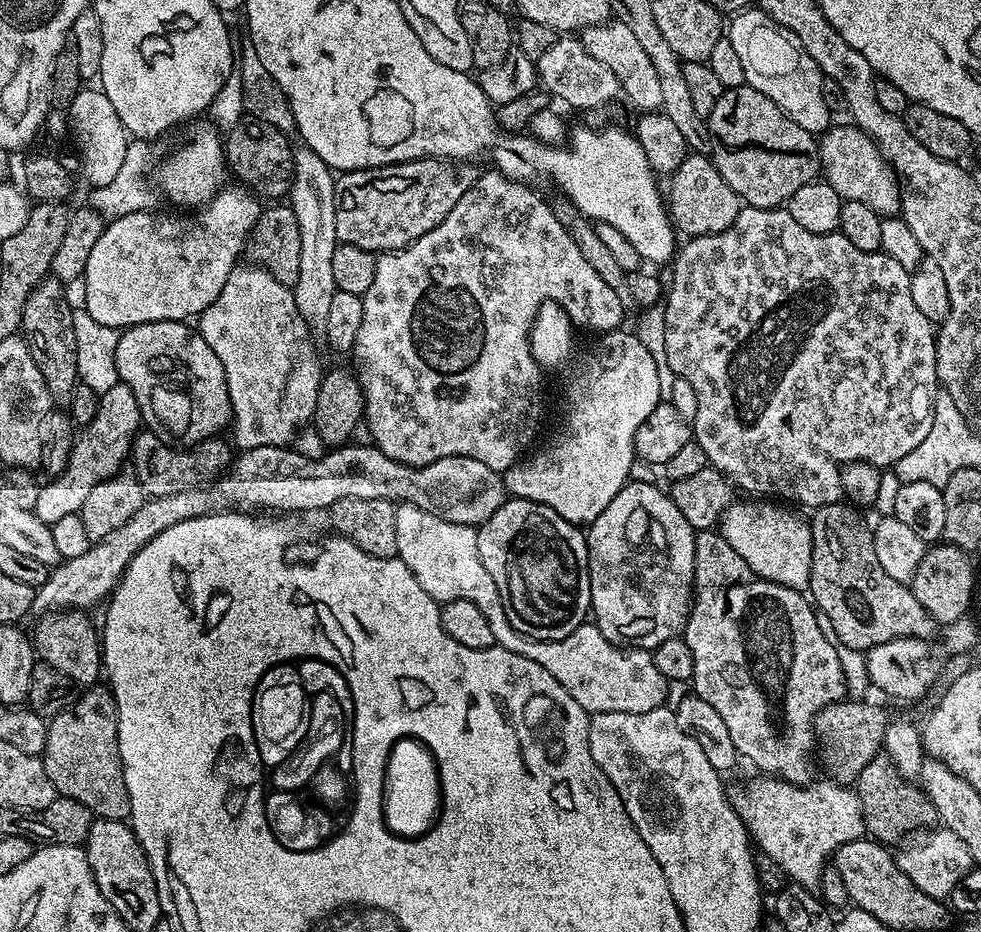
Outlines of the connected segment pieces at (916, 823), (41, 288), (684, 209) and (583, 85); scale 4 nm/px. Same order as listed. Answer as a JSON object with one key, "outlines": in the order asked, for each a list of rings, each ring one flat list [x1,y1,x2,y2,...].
{"outlines":[[[879,754,870,759,854,781,854,791,862,806,867,835,885,846,899,845,913,832,937,827,936,811,928,795,898,771,886,755]],[[45,278,26,298,26,306,22,310,22,335,30,346,30,354,34,354,34,363,42,370,42,378,46,378,46,386,50,390,53,401,57,405,71,405,72,395,80,380,78,368,78,347,74,338,74,306,68,301,65,285,55,278]],[[690,154,686,157,682,166,672,173,670,183,672,185,666,188,666,207,672,226,681,237,713,236,726,230,738,218,741,198,726,186,726,178,718,174,707,155]],[[557,38,554,46,550,46,550,50,546,50,546,54,535,61,535,66,543,91,549,97,556,99,557,96,565,100,572,108,600,108,621,95,620,80,614,70,602,66,602,62,598,62,598,58,586,50,583,39]]]}

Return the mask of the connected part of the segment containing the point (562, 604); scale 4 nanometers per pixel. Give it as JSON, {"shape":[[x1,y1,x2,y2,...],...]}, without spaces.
{"shape":[[505,499,505,502,485,524,478,528,478,554,482,558,482,566,486,566,490,578,494,578,494,586,498,586,498,594,502,598,502,606,506,610,506,618,510,618,510,626,518,630,518,634,528,637,529,640,561,640,574,630,578,630,580,624,589,619,592,599,590,598,590,570,588,569,588,537,577,525,571,524,566,518,562,518,550,506,542,506,538,502]]}

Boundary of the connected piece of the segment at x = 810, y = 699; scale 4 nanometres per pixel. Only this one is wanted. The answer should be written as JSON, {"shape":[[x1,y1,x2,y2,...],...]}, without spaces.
{"shape":[[720,530,697,531,694,542,694,578,696,579,694,599,688,613,688,625,684,627,682,639,686,642,686,646,690,646,690,654,693,655,694,674,690,684,695,695,700,696,706,702,710,702,710,706,714,706,714,710,718,710,722,722,726,722,726,731,730,733,730,738,734,742,737,757,744,759,745,756,754,767,760,768,756,770,775,776,777,780,785,780,787,784,811,785,813,783,812,771,815,770,816,766,818,768,817,761,816,764,812,761,812,747,815,749,818,744,813,720,824,707,828,707,836,701,843,701,846,696,841,649,830,639,817,609,813,607,809,597,801,589,769,583,752,572,750,566,746,564,745,558,742,558,741,554,738,554,738,551,730,546]]}

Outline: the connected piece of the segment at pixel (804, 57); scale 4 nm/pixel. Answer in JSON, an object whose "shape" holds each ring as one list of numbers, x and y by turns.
{"shape":[[749,6,727,21,726,39,742,61,742,70,746,73,744,83,766,94,766,98,777,104,791,120,798,122,802,130,813,134,828,131,834,116,826,106,826,98,822,98,822,82,826,77,814,58,806,54,806,46,798,42,795,34,776,24,760,8]]}

